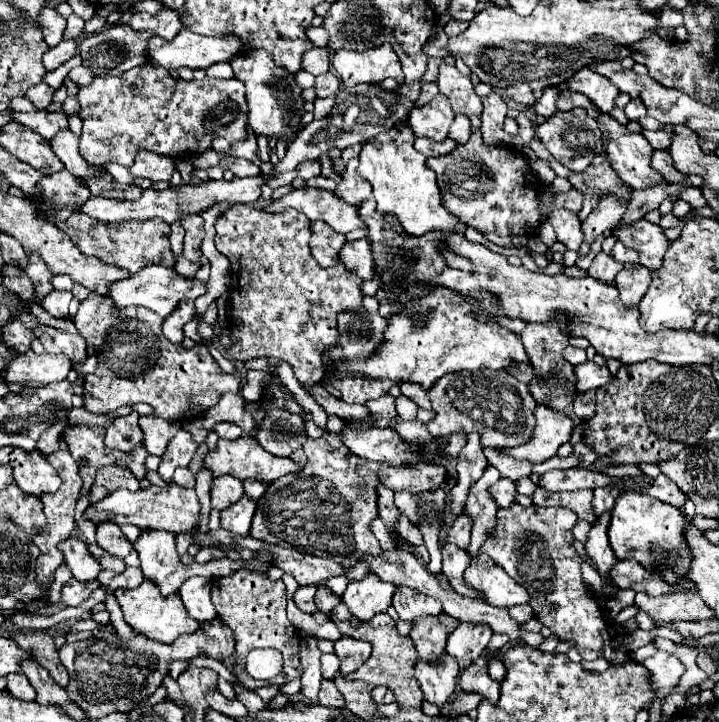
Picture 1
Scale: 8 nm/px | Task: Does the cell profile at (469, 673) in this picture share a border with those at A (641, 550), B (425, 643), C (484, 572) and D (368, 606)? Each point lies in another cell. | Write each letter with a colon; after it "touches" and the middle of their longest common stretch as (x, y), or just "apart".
A: apart
B: apart
C: apart
D: apart

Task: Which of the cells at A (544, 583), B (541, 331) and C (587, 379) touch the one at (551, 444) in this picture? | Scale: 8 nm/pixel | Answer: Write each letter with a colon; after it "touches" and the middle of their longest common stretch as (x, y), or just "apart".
A: apart
B: touches (558, 410)
C: apart

